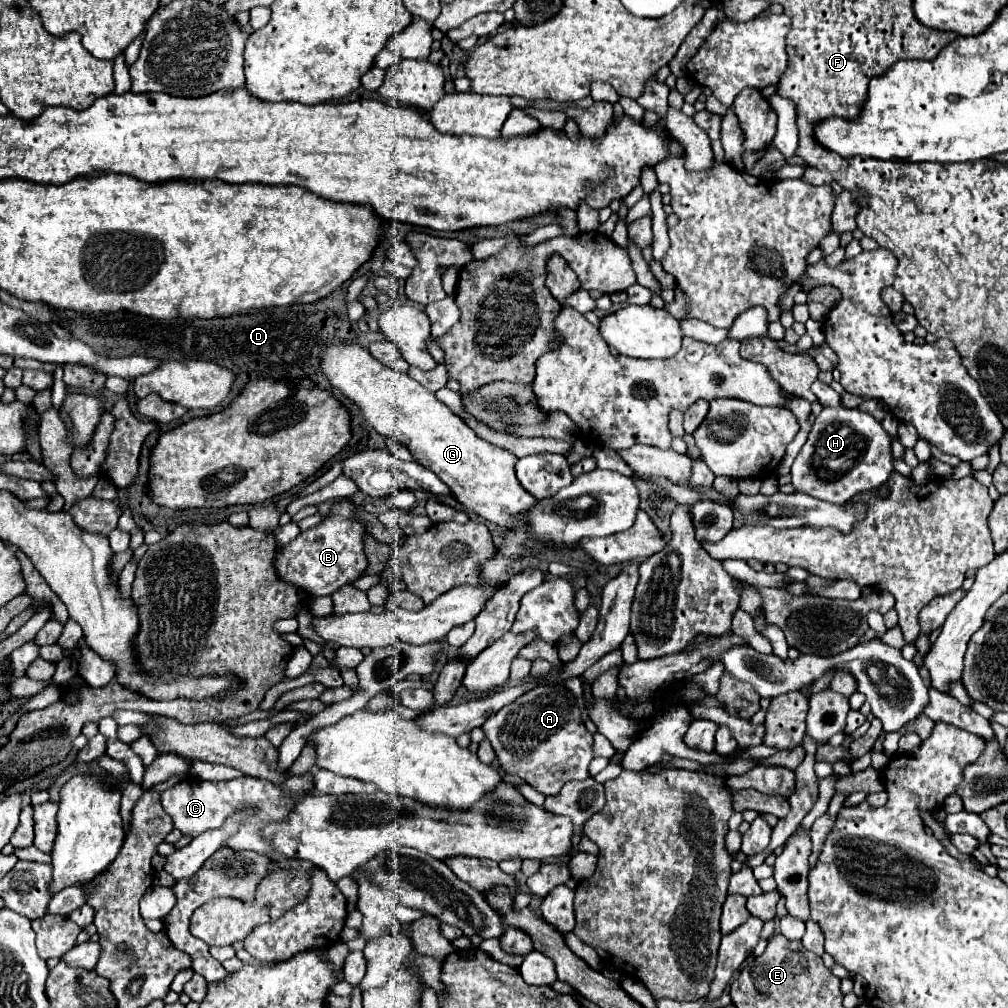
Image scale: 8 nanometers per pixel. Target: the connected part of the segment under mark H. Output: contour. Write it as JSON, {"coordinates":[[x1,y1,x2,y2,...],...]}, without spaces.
{"coordinates":[[824,407,810,429,808,441,794,459,792,485,796,491,822,501,846,503,860,491,874,489,886,495,886,481,892,471,890,437,872,415,858,409]]}

